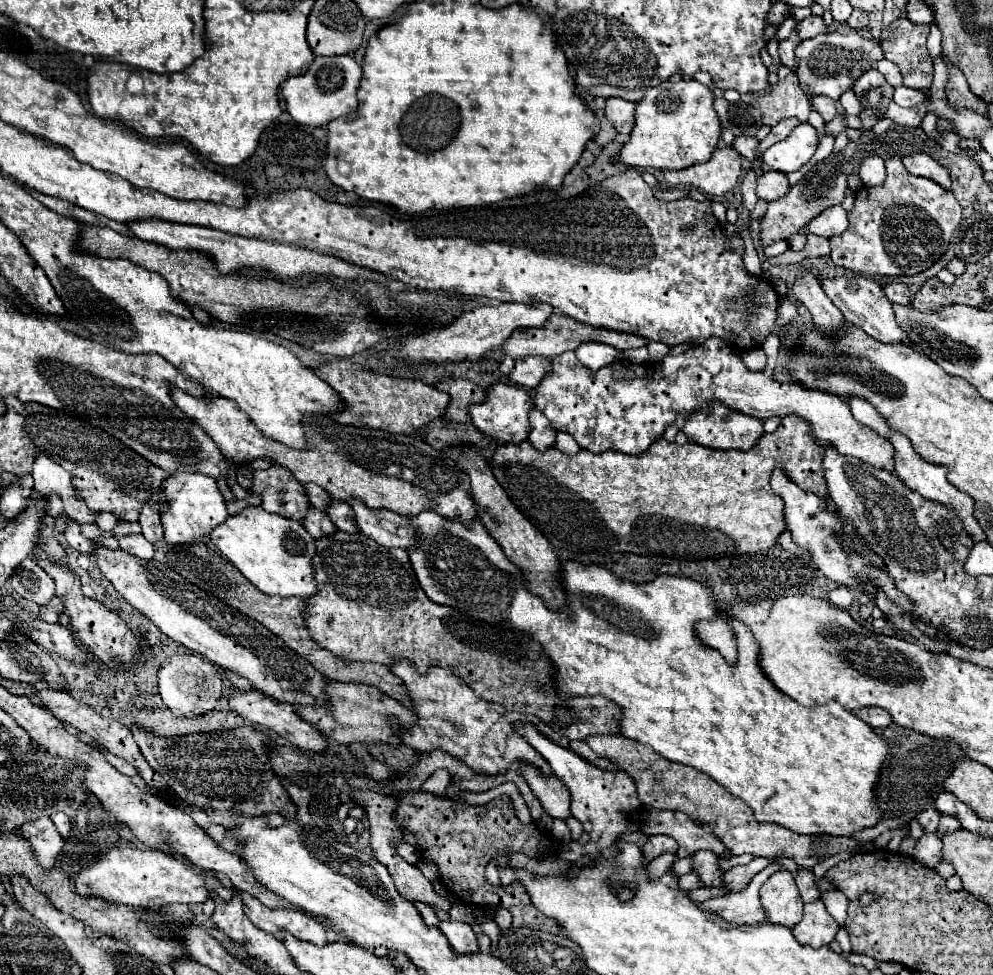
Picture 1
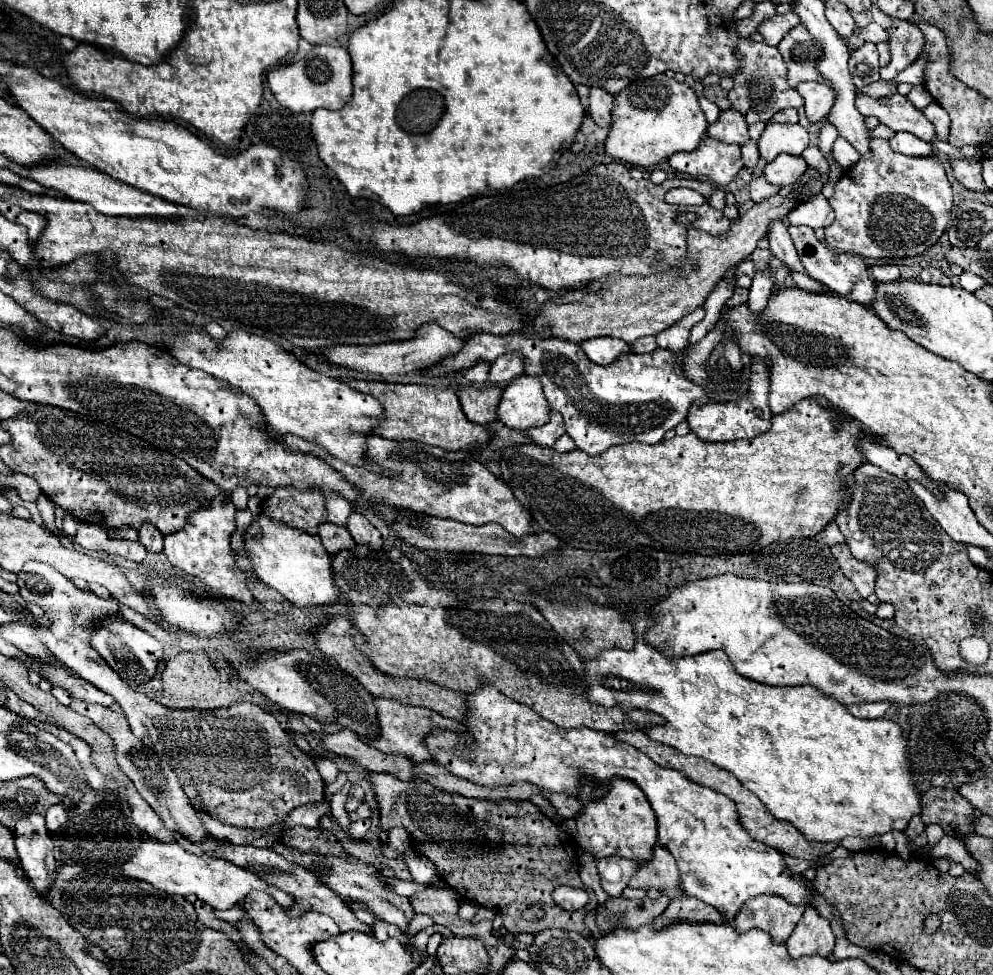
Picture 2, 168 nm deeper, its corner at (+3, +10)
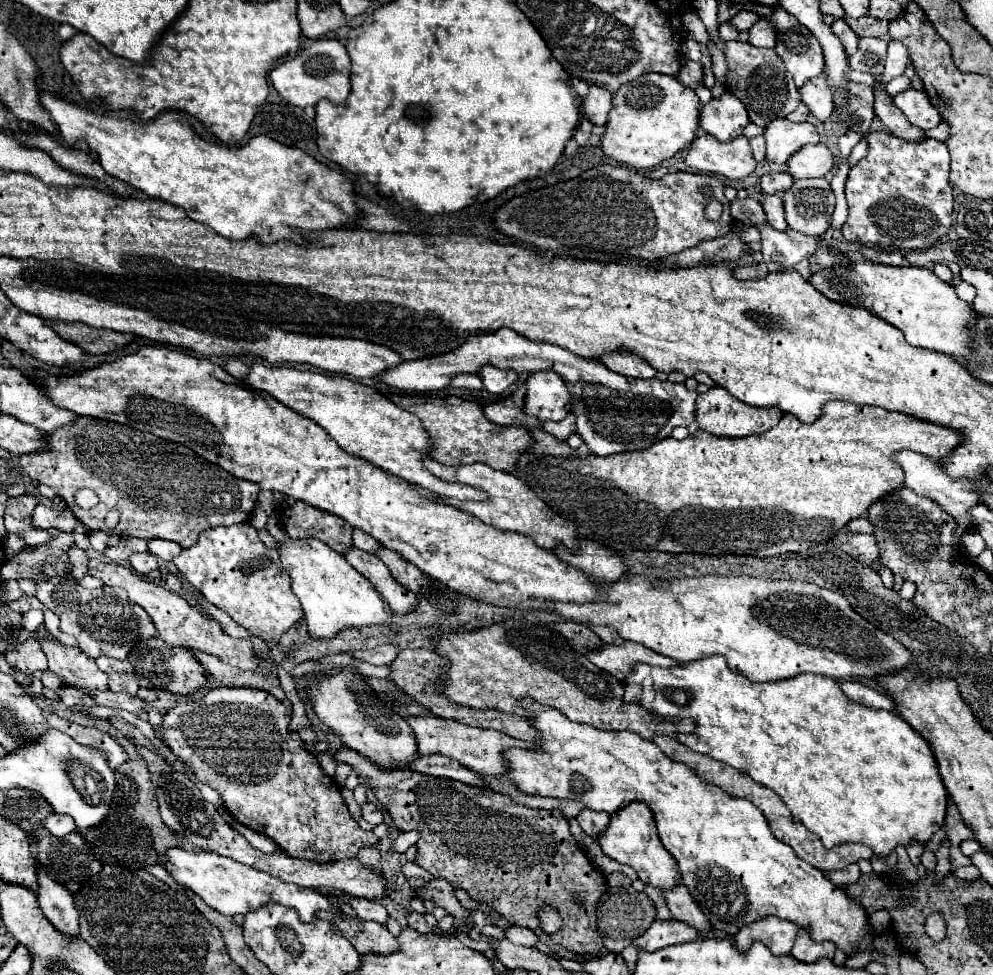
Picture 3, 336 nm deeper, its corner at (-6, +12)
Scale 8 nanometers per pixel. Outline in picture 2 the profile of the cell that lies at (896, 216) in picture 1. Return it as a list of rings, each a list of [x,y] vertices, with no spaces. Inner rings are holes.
[[[871,139],[869,153],[861,155],[861,159],[841,175],[829,203],[835,211],[835,221],[825,229],[825,241],[831,249],[869,259],[901,259],[921,255],[939,241],[949,221],[953,193],[937,155],[907,157],[903,153],[895,153],[887,139]]]

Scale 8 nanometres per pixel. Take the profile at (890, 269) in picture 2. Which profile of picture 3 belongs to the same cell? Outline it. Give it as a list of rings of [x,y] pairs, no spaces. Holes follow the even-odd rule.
[[[864,249],[862,255],[872,261],[872,263],[880,263],[880,265],[902,265],[904,257],[900,253],[884,253],[884,251],[876,251],[876,249]]]

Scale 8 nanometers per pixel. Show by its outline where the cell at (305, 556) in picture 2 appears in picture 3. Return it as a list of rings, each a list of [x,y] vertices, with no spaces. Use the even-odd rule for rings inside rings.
[[[286,537],[278,545],[280,569],[292,579],[292,591],[300,599],[312,637],[334,637],[344,627],[390,623],[390,609],[374,585],[358,573],[340,553],[318,539]]]

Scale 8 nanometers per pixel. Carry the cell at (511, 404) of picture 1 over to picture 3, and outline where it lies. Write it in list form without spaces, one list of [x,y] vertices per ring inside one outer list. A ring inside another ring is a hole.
[[[538,371],[538,373],[532,373],[526,381],[526,399],[524,399],[524,413],[530,415],[530,417],[536,417],[540,419],[542,423],[544,421],[560,421],[568,415],[570,411],[570,395],[568,395],[568,389],[566,389],[566,383],[552,371]]]

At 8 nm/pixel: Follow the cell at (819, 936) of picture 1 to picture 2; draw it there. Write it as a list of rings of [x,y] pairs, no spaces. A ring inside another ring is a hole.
[[[807,905],[801,921],[797,923],[795,931],[787,939],[787,949],[791,957],[805,957],[805,955],[821,955],[827,957],[833,953],[835,935],[827,919],[823,919],[815,907]]]

